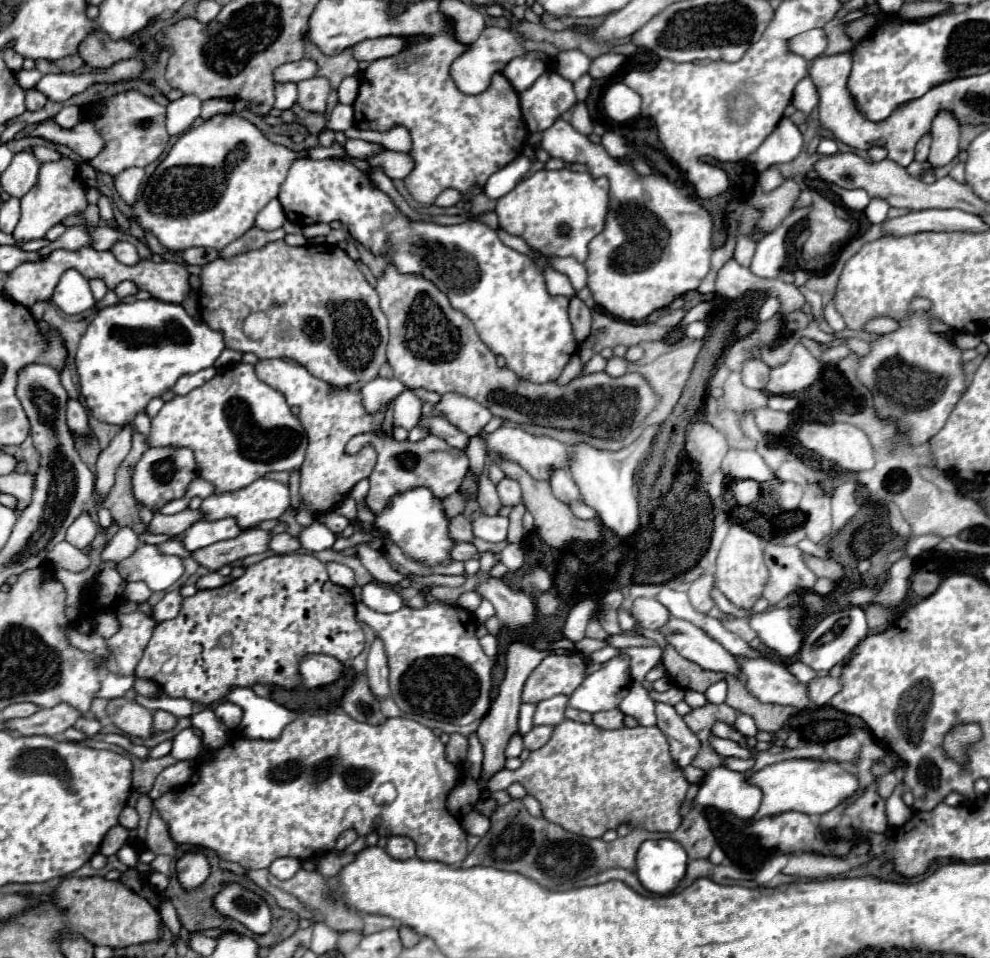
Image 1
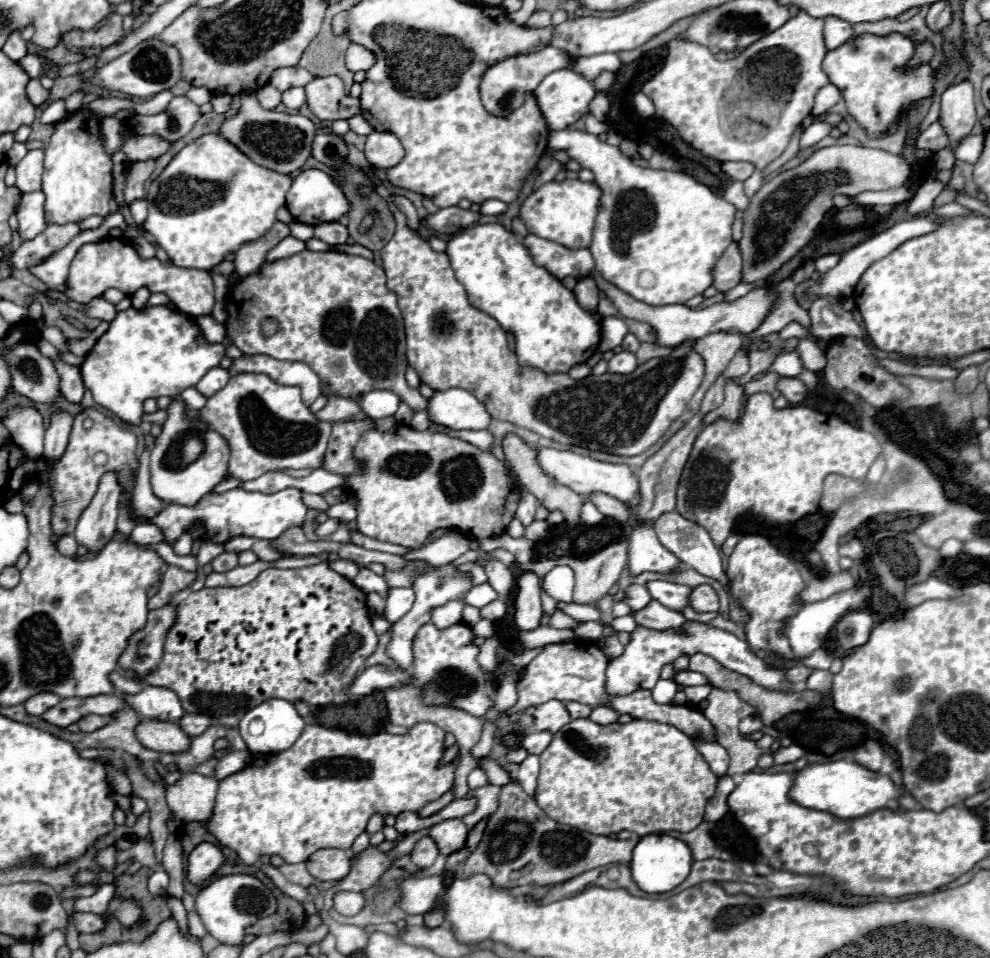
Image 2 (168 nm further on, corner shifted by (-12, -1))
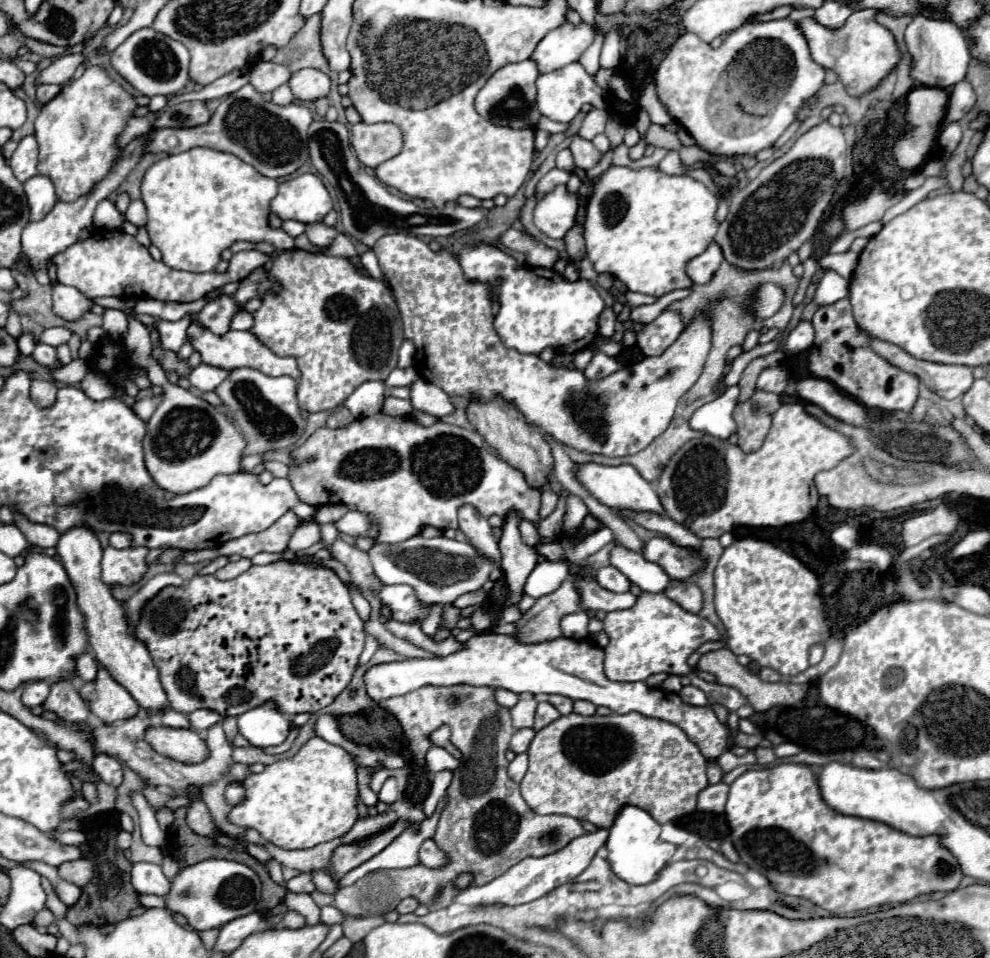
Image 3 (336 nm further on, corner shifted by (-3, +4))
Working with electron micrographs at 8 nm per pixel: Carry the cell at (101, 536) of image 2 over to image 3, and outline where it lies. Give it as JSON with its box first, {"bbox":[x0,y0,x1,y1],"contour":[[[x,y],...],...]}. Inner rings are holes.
{"bbox":[57,527,167,711],"contour":[[[71,527],[67,533],[61,535],[57,543],[57,553],[61,557],[61,563],[65,571],[69,573],[75,589],[77,589],[77,605],[87,621],[87,633],[91,639],[91,649],[95,659],[105,667],[111,677],[121,683],[133,699],[147,711],[159,711],[167,707],[167,695],[159,683],[157,667],[153,665],[153,659],[145,647],[143,641],[137,639],[133,629],[129,627],[125,609],[121,603],[111,595],[109,587],[101,581],[101,543],[97,539],[97,533],[91,527]]]}

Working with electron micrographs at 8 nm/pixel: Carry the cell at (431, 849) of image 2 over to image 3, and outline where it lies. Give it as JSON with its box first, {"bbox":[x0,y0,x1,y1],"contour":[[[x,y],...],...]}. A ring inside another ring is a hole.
{"bbox":[419,839,447,867],"contour":[[[427,839],[421,849],[419,849],[419,861],[425,865],[425,867],[441,867],[447,863],[447,857],[443,851],[437,849],[435,841],[433,839]]]}

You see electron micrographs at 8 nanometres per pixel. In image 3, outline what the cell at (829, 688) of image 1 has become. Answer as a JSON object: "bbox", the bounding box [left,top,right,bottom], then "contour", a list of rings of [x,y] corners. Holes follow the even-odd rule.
{"bbox":[715,537,829,675],"contour":[[[755,537],[733,541],[721,555],[715,569],[715,609],[727,629],[725,645],[735,655],[747,655],[761,667],[771,667],[781,675],[799,675],[809,667],[809,647],[827,641],[829,627],[825,605],[815,573],[811,573],[797,557]]]}

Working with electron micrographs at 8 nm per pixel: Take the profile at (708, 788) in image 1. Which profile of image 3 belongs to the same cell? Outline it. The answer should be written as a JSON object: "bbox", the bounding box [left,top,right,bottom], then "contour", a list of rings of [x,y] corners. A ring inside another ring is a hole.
{"bbox":[725,763,963,915],"contour":[[[781,763],[745,771],[729,787],[725,815],[731,827],[731,841],[745,865],[763,873],[777,891],[809,899],[835,915],[867,911],[883,903],[899,905],[933,891],[953,891],[963,877],[957,859],[941,845],[941,835],[913,837],[887,823],[849,817],[829,809],[819,795],[815,773],[807,765]]]}

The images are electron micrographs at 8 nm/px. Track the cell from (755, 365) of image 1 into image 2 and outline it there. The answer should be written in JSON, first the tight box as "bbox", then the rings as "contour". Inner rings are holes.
{"bbox":[778,378,808,404],"contour":[[[782,378],[778,382],[778,388],[790,404],[800,404],[808,394],[808,386],[798,378]]]}

